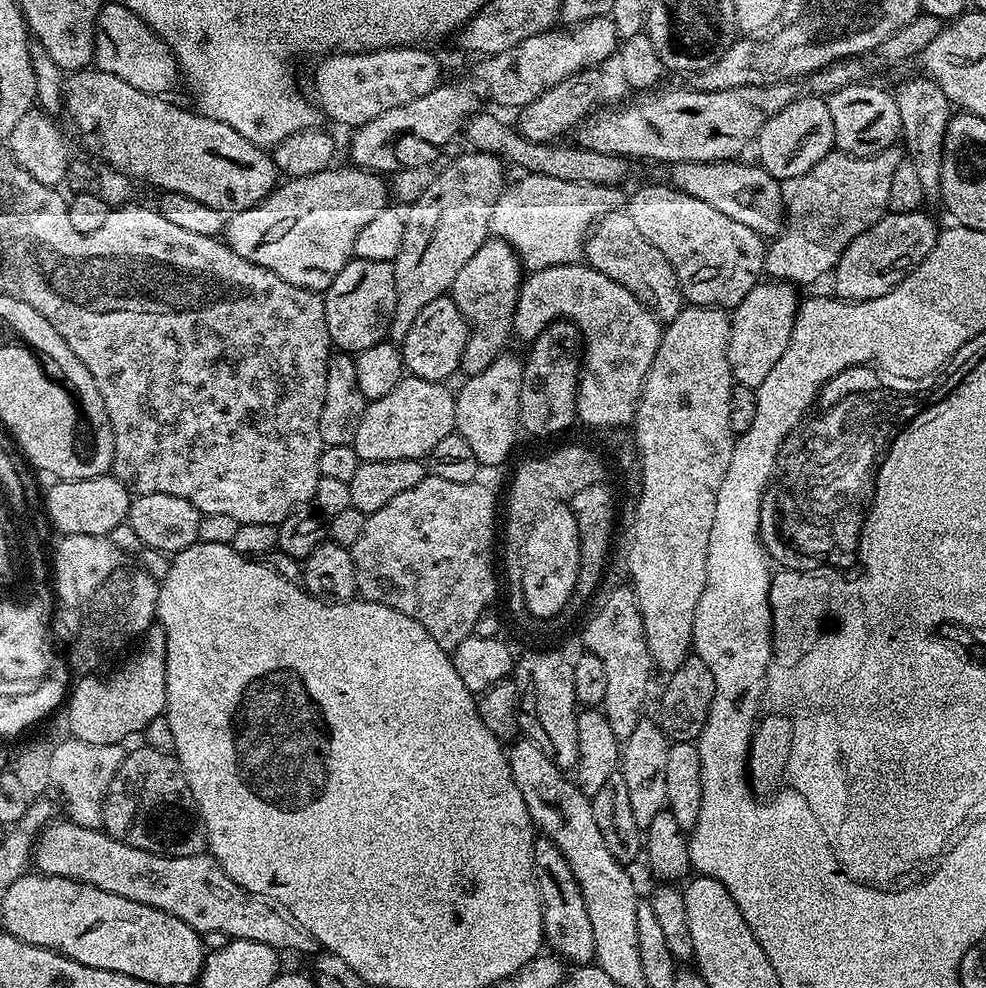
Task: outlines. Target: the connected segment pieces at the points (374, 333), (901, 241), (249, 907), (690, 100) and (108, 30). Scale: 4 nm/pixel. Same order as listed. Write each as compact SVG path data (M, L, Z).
M373 260L348 261L334 278L328 291L323 293L326 326L333 345L341 353L355 354L381 343L388 336L388 327L394 314L394 263Z
M927 211L888 212L870 230L858 234L846 246L842 258L834 269L836 276L835 295L841 300L873 300L888 295L888 291L902 278L906 278L934 250L938 227L927 216Z
M53 822L40 833L34 849L34 864L45 876L61 876L77 880L83 884L94 886L98 890L106 890L110 894L118 894L122 898L130 898L130 902L142 902L146 906L154 906L158 910L166 910L166 914L174 914L174 918L182 918L186 926L198 933L221 932L234 940L262 942L276 949L281 954L287 952L305 952L309 958L321 951L316 939L301 924L297 924L291 916L285 914L277 905L267 901L263 896L250 894L234 878L230 878L222 870L222 866L211 854L198 856L159 856L146 850L138 850L134 846L126 846L126 842L116 840L107 832L99 829L87 829L71 822Z
M790 80L782 82L774 82L773 84L763 84L762 86L734 86L734 90L710 90L709 92L700 92L697 88L685 86L685 88L672 88L669 92L664 92L661 96L652 96L649 100L644 100L641 104L624 104L621 108L612 108L609 112L600 112L596 110L589 115L587 120L583 120L575 129L574 140L579 147L586 150L598 150L602 153L613 153L615 156L625 158L633 158L632 156L641 156L644 160L668 160L669 165L681 164L682 162L694 162L695 164L713 164L716 160L735 160L741 154L740 151L744 147L751 145L759 136L762 126L766 126L766 122L770 118L774 118L774 114L778 114L778 110L782 110L786 106L790 106L790 102L795 100L798 95L797 85Z
M104 2L100 5L92 59L100 71L114 74L114 78L122 78L122 82L134 86L134 90L168 94L176 80L178 84L178 65L172 51L165 46L153 28L146 26L146 22L138 18L138 14L126 10L126 6L118 2Z

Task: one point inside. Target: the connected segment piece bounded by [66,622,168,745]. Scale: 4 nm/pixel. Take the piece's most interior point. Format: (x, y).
(100, 711)

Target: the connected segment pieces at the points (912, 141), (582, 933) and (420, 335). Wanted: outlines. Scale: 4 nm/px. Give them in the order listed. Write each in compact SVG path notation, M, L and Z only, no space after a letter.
M921 78L921 80L906 81L901 86L900 92L895 93L895 98L900 115L902 144L906 149L907 159L912 160L914 166L918 166L918 178L922 178L925 197L939 197L944 139L950 119L950 105L946 94L942 94L942 90L934 80Z
M538 836L533 839L532 867L544 908L544 939L547 947L550 946L549 949L555 955L569 963L578 966L591 963L595 957L594 932L591 929L590 916L586 911L581 888L566 858L562 857L562 852L550 842L548 837Z
M451 295L434 298L434 302L418 310L418 318L414 318L410 330L406 330L406 338L402 341L405 369L423 380L447 381L447 376L461 371L460 360L464 357L468 334L468 323L452 301Z

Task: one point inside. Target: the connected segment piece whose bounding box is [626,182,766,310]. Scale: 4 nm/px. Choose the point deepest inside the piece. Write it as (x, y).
(717, 261)

